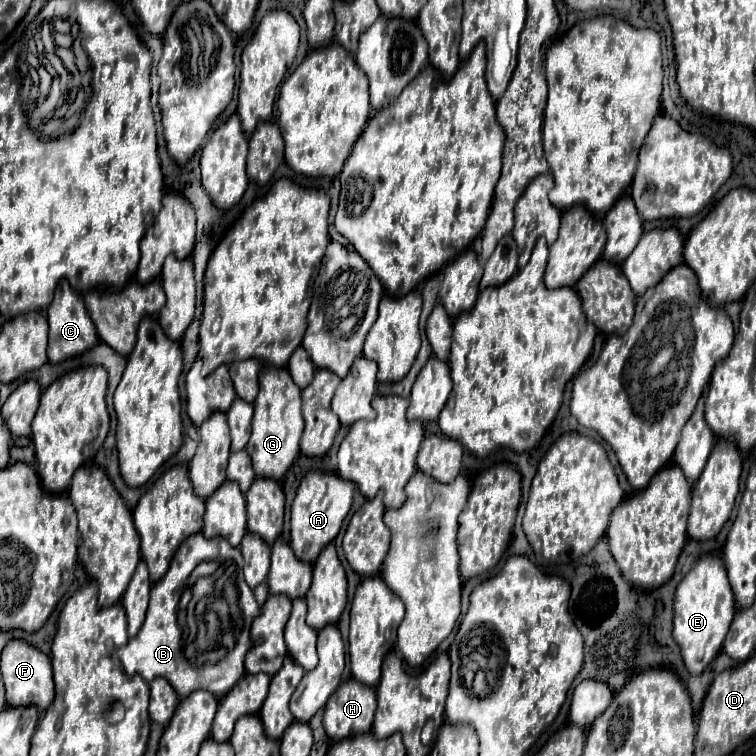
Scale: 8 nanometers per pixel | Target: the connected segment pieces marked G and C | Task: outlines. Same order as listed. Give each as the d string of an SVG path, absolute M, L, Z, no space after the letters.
M266 366L260 372L260 392L254 400L252 434L246 446L246 452L252 458L256 476L282 480L286 470L292 466L294 458L300 454L298 442L300 442L302 430L304 430L304 420L302 420L300 388L294 384L286 368Z
M60 280L54 300L48 306L48 324L50 324L50 332L48 332L48 362L62 362L68 356L76 356L82 354L84 350L92 348L98 342L98 334L96 334L96 326L84 306L82 294L76 292L68 280Z

